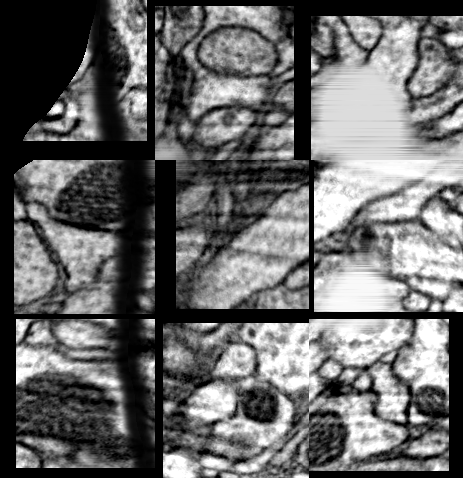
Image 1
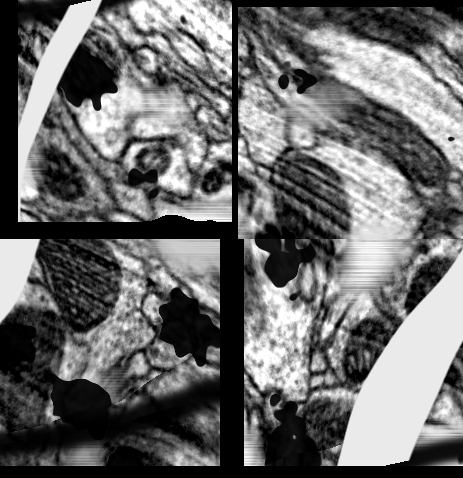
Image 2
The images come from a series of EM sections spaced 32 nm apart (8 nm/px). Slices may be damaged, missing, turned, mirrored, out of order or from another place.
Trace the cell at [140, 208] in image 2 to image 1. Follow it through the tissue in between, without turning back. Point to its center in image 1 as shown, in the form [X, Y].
[433, 444]

